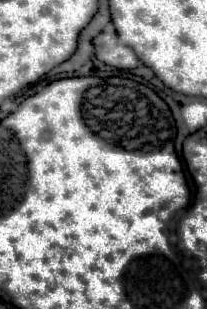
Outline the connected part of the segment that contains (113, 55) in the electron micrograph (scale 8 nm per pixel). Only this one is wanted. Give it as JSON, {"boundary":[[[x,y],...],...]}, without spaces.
{"boundary":[[[100,33],[92,39],[92,45],[94,45],[94,53],[96,53],[96,59],[110,65],[110,67],[116,67],[116,69],[134,69],[140,65],[138,57],[134,55],[134,51],[122,43],[118,43],[116,35],[114,33]]]}

